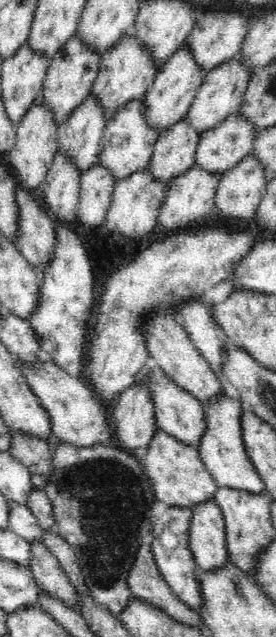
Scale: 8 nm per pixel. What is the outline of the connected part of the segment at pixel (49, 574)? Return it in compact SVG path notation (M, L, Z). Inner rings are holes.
M34 541L30 546L33 558L29 569L37 579L37 585L67 606L79 608L77 589L65 574L57 557L41 541Z

